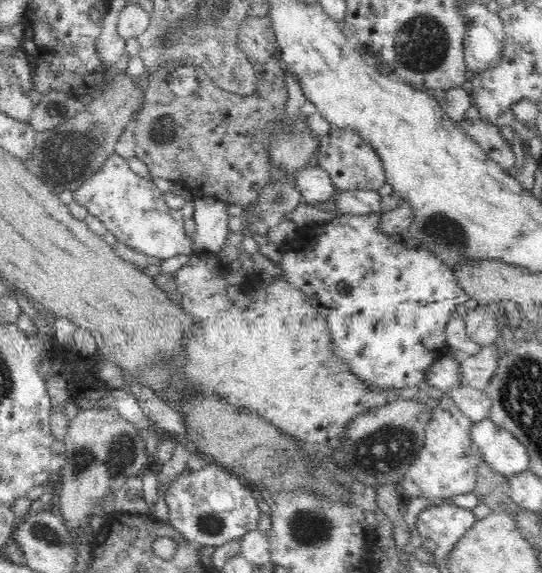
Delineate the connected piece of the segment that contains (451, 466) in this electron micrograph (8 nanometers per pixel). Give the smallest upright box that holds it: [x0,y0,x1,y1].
[399,395,484,502]

